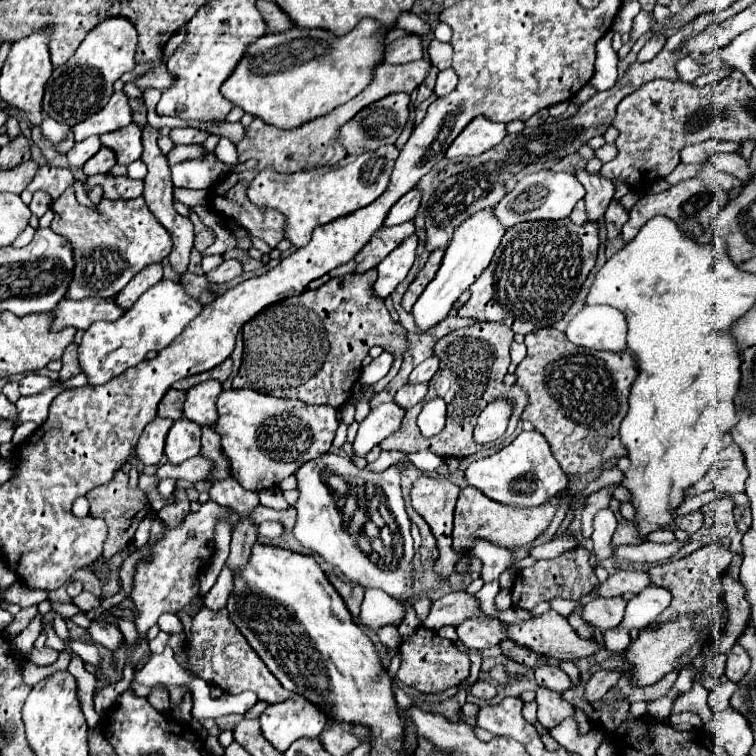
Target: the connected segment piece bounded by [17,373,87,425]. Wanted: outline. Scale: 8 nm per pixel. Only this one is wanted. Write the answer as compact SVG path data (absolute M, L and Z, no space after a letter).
M75 375L67 381L57 381L51 389L45 389L37 395L31 395L31 397L21 397L17 401L17 411L19 411L19 423L25 423L25 421L33 421L37 425L43 425L45 419L47 419L47 413L49 413L49 405L51 401L61 393L61 391L67 391L67 389L73 389L73 387L83 387L87 385L87 377L81 375Z

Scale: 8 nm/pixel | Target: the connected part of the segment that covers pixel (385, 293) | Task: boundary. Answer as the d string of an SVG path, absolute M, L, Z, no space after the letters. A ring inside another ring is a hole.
M417 235L407 237L397 249L393 249L387 259L383 259L377 265L377 281L373 285L375 297L389 297L395 287L407 277L413 261L415 261L415 247L417 247Z

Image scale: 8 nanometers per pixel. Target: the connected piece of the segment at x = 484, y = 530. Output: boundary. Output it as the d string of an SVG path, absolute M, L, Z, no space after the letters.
M465 487L461 489L457 507L455 507L453 549L457 555L465 555L475 547L477 539L487 539L505 549L527 545L545 531L545 527L555 515L559 499L561 499L561 493L555 495L553 501L547 501L547 505L539 505L539 509L507 509L507 505L495 505L495 501L491 501L489 497L483 497L483 493L479 493L477 489Z

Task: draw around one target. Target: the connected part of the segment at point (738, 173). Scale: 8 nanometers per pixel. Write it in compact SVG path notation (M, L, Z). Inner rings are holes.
M717 153L715 157L709 159L709 163L719 163L719 169L725 173L735 175L741 181L749 181L751 179L751 169L749 163L745 159L741 159L737 153Z

